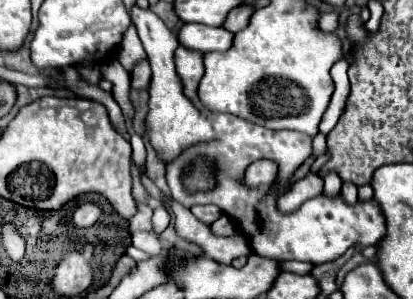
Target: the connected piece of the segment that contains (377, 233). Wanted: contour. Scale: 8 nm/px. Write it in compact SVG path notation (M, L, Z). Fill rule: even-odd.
M178 45L176 55L176 73L184 85L184 95L196 103L196 109L202 109L202 113L208 117L216 137L206 143L196 143L188 147L188 159L194 159L196 155L212 155L216 159L220 173L218 173L218 187L208 193L186 193L180 181L180 169L184 165L178 165L174 159L166 163L166 181L170 187L170 195L182 203L184 207L194 205L208 205L214 203L220 207L238 227L240 231L250 237L248 243L254 249L254 253L260 253L262 257L274 257L280 261L310 261L310 263L328 263L342 257L350 247L362 245L376 245L384 235L384 213L380 205L370 201L356 201L354 205L348 205L342 195L328 197L324 193L304 201L296 211L292 213L280 213L278 211L278 197L288 193L292 189L292 175L304 163L304 159L312 151L312 137L306 133L296 131L270 131L260 125L248 123L236 115L226 113L214 113L202 105L202 101L196 95L196 85L200 83L200 77L204 75L202 65L202 53L196 53L194 49L184 49L184 45ZM254 159L270 159L278 165L278 175L272 185L260 185L260 189L252 189L244 185L242 171L246 165L250 165ZM276 183L282 183L282 189L278 193L272 193L272 187Z

